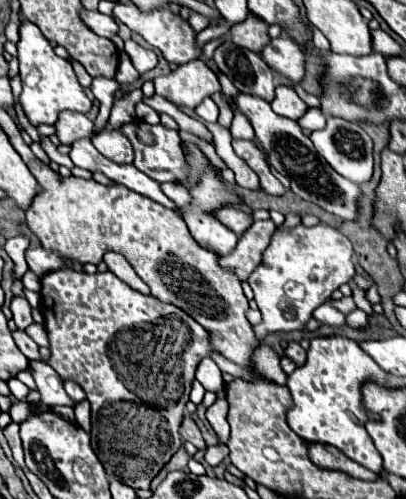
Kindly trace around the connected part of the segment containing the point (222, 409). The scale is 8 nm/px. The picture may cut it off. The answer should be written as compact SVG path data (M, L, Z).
M217 400L213 406L207 408L207 420L215 430L219 442L227 444L229 440L229 422L227 422L227 400Z

